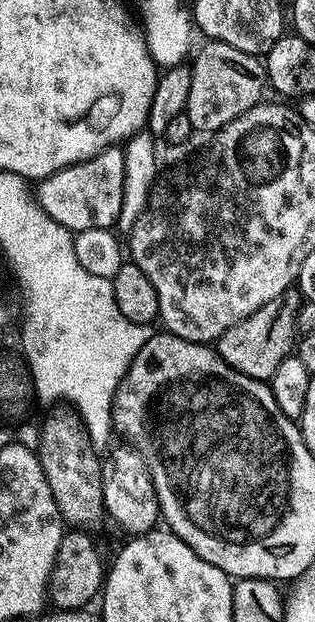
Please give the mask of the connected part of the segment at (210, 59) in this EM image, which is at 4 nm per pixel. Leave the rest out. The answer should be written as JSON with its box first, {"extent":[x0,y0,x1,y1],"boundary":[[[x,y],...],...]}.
{"extent":[185,40,268,134],"boundary":[[[210,40],[198,52],[198,57],[192,60],[194,74],[192,76],[192,91],[188,94],[185,115],[191,129],[195,133],[213,134],[237,116],[243,116],[257,104],[263,103],[265,92],[268,92],[265,63],[257,56],[244,54],[244,50],[236,50],[236,46],[228,46],[219,40]]]}

